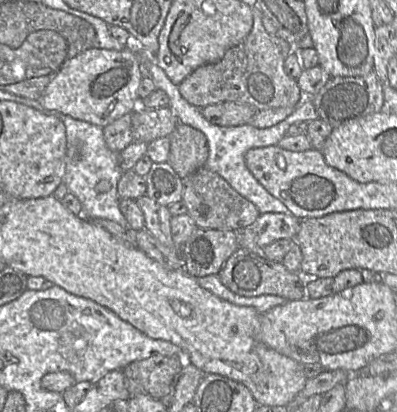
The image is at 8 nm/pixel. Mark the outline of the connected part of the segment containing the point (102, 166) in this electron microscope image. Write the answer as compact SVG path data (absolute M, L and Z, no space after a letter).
M17 96L17 102L48 115L55 115L65 126L67 139L65 174L63 183L61 182L53 193L54 197L60 201L66 194L73 194L80 201L85 218L104 218L115 221L122 227L128 227L119 208L120 198L117 193L117 184L124 170L120 165L119 152L110 150L105 143L103 127L73 119L57 111L46 110L38 100Z

